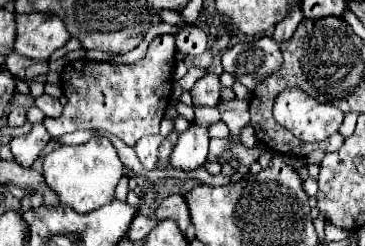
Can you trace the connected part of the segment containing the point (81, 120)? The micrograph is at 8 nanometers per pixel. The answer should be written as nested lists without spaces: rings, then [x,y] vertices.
[[[159,35],[149,43],[149,49],[143,59],[131,65],[115,65],[115,63],[101,63],[101,61],[69,61],[61,71],[61,85],[67,97],[67,105],[63,107],[63,115],[57,119],[43,119],[43,125],[51,137],[63,137],[77,129],[103,129],[119,137],[123,143],[133,147],[145,135],[157,135],[159,123],[169,107],[171,91],[173,91],[173,65],[175,65],[175,37],[173,35]]]

